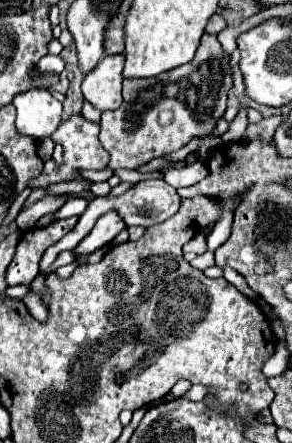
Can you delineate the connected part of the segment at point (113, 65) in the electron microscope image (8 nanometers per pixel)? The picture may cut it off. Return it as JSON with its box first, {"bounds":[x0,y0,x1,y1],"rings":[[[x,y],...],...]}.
{"bounds":[83,55,125,109],"rings":[[[107,55],[101,59],[101,63],[89,71],[83,79],[83,97],[91,101],[97,109],[117,109],[123,103],[121,97],[121,67],[125,63],[123,55]]]}

